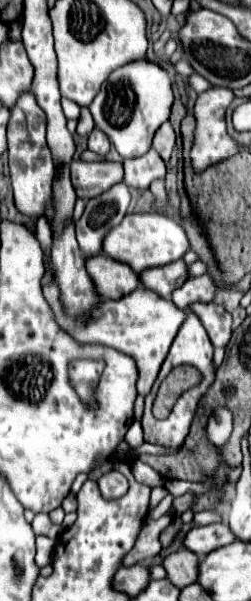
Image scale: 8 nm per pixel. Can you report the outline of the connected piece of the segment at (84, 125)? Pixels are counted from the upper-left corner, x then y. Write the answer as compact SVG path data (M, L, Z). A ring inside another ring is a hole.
M83 107L81 109L81 117L79 117L79 125L77 125L77 135L81 135L81 137L83 135L89 135L93 127L95 127L95 123L91 119L91 113L89 113L87 107Z

